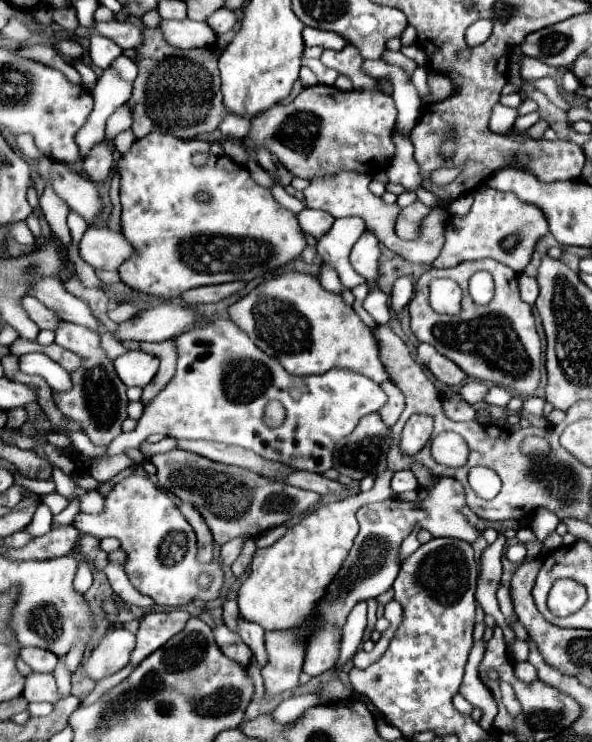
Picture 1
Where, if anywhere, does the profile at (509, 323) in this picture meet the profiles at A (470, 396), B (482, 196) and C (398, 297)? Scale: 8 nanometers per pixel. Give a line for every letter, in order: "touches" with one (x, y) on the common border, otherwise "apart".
A: touches (479, 380)
B: touches (478, 259)
C: touches (412, 295)

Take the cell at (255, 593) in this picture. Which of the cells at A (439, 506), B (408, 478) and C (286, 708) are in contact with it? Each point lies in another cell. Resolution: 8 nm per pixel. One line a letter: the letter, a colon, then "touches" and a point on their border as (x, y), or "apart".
A: touches (347, 554)
B: touches (390, 484)
C: apart

